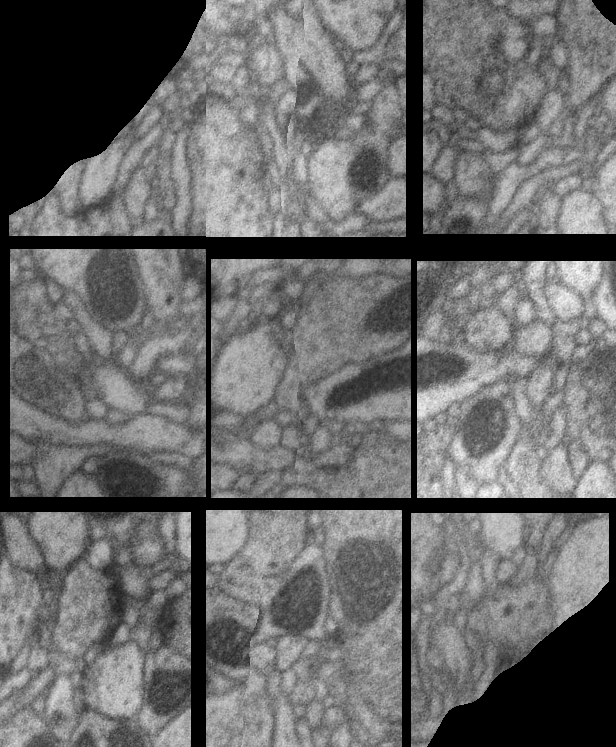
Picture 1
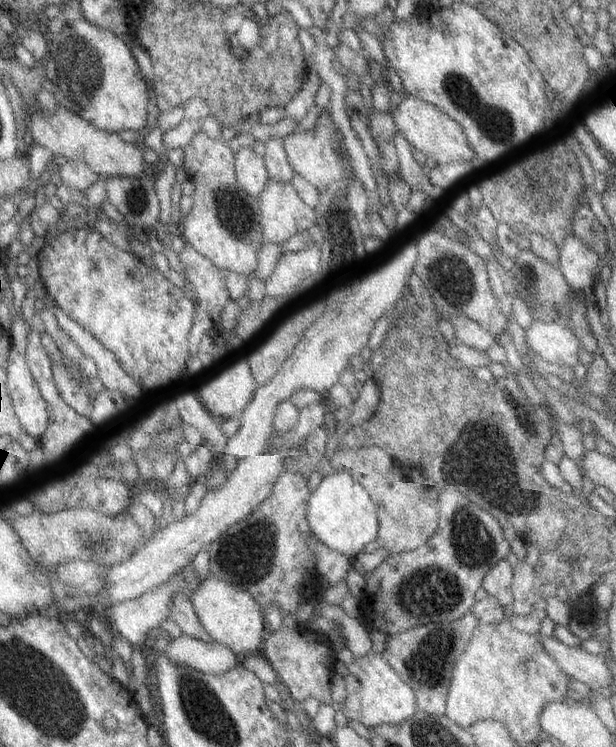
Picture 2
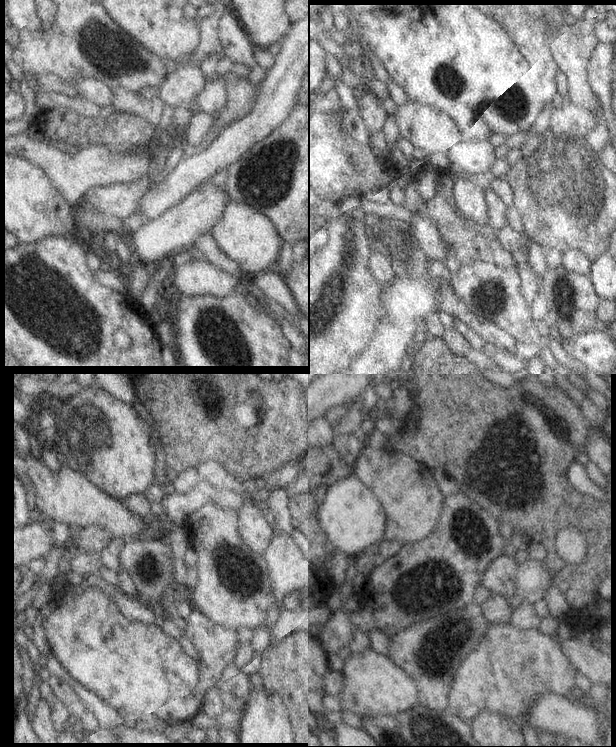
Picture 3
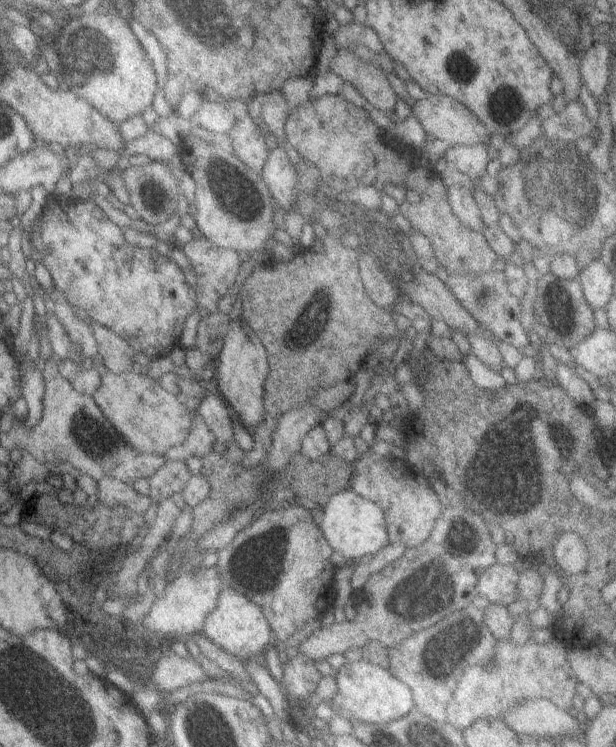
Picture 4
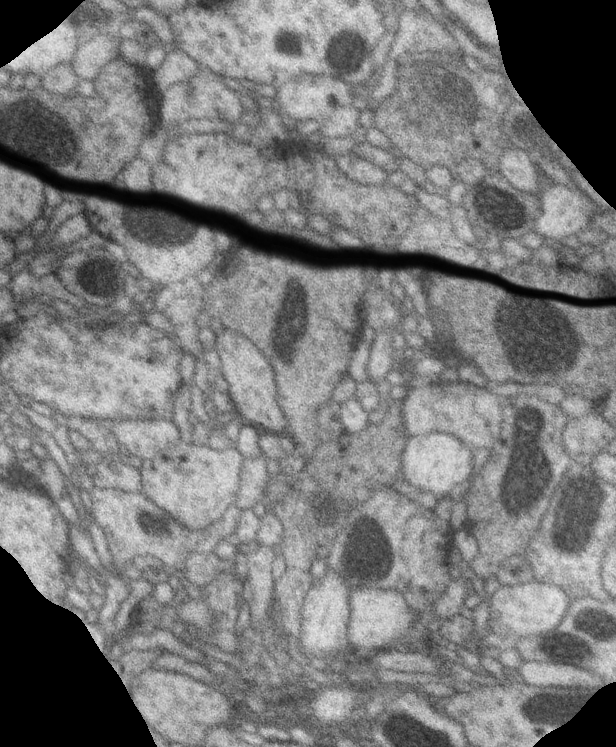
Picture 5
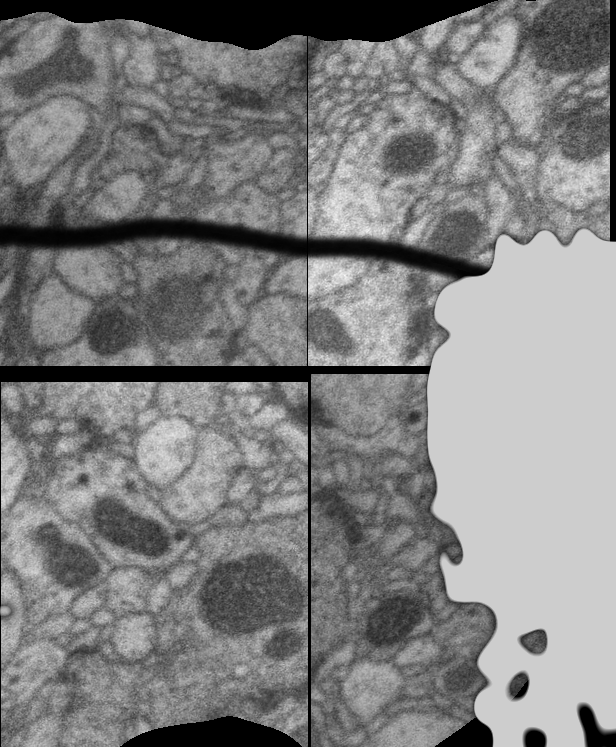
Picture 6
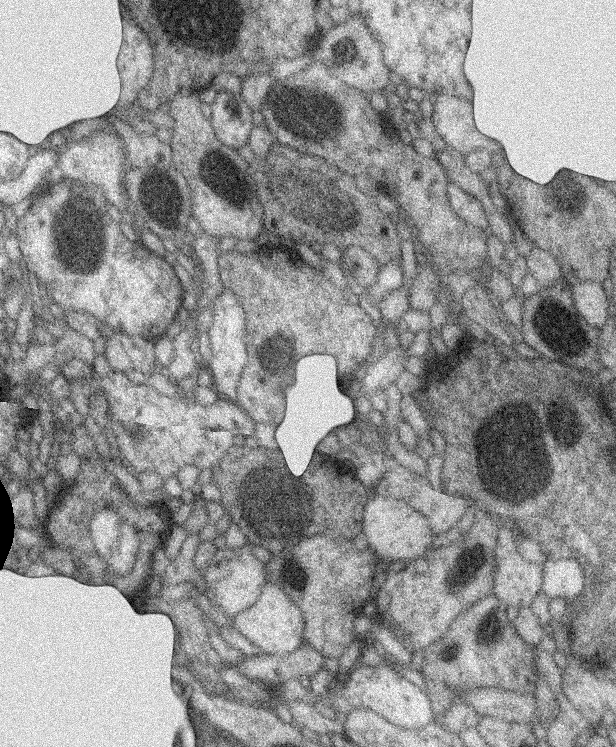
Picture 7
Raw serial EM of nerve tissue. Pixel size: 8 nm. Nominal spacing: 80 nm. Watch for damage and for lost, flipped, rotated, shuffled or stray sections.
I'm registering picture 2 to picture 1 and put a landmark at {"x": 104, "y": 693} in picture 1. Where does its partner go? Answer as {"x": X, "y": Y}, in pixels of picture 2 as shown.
{"x": 375, "y": 713}

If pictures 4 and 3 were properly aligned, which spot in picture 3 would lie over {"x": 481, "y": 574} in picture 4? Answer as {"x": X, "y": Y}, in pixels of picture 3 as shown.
{"x": 487, "y": 566}

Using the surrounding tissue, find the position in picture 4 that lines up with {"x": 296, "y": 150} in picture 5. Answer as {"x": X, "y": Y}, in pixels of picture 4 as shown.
{"x": 424, "y": 159}

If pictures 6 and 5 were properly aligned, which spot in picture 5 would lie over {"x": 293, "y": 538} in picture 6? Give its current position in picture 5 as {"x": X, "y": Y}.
{"x": 472, "y": 306}

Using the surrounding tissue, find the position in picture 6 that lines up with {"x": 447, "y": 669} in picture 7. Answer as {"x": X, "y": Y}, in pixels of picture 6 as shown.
{"x": 34, "y": 530}

